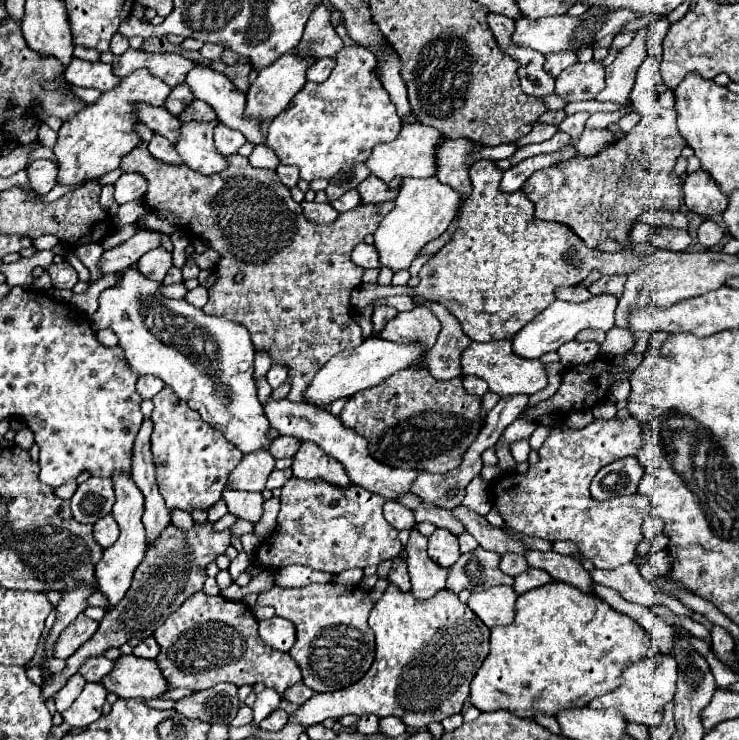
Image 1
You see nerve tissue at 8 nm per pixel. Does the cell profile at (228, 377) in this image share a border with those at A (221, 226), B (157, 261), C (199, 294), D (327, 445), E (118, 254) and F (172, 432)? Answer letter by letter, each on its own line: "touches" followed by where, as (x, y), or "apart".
A: touches (235, 323)
B: touches (147, 276)
C: touches (192, 304)
D: touches (266, 417)
E: touches (129, 266)
F: touches (204, 419)

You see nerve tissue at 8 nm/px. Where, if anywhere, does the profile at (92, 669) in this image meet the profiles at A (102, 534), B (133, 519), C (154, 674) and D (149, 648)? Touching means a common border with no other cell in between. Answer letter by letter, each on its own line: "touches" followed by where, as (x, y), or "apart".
A: apart
B: apart
C: touches (108, 673)
D: apart

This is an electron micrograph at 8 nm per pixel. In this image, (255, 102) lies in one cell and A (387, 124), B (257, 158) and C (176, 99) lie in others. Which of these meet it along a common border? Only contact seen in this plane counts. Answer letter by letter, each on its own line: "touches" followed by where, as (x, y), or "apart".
A: touches (289, 102)
B: apart
C: apart

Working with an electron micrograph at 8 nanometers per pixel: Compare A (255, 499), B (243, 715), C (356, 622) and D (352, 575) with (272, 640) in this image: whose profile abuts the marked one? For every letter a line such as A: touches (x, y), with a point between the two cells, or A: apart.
A: apart
B: apart
C: touches (293, 625)
D: apart

